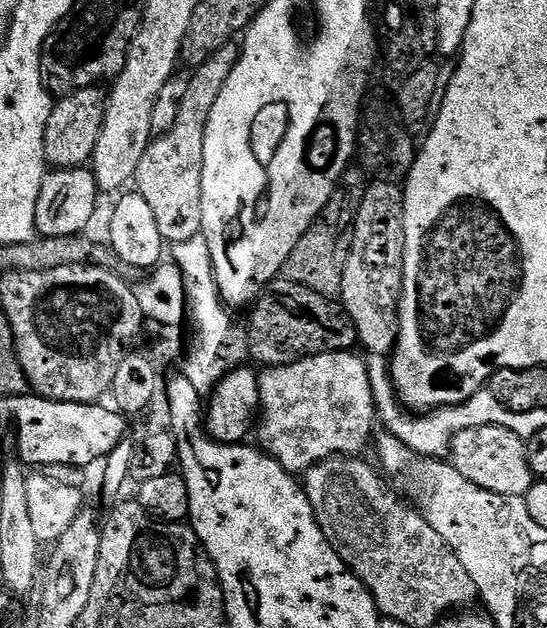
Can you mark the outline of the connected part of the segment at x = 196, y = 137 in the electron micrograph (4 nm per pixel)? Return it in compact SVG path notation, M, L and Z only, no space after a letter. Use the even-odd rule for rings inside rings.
M232 42L219 45L213 51L216 53L189 78L184 97L180 100L180 109L168 133L165 136L157 135L148 145L146 154L142 154L142 162L138 162L134 177L135 191L146 198L150 210L154 210L154 218L158 218L162 238L172 246L201 233L206 122L210 118L210 110L214 110L214 102L218 102L218 94L222 94L222 86L226 86L226 78L230 78L234 66L240 61L241 49L234 45Z

